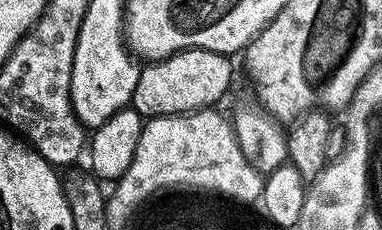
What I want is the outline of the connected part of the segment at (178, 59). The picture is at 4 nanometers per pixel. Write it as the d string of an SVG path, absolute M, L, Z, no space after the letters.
M186 48L183 52L175 52L172 56L146 63L141 69L131 106L143 118L148 118L199 112L216 105L216 100L228 90L233 80L233 68L229 60L228 55L219 52Z

